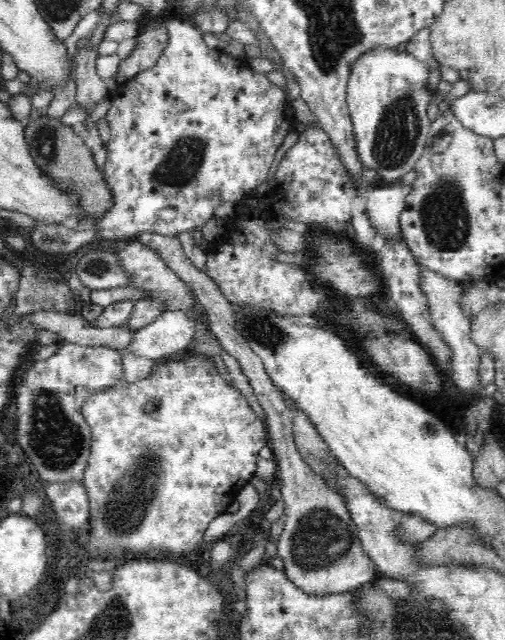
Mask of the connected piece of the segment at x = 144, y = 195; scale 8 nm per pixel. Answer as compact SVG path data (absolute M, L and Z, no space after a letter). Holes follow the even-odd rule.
M167 18L163 21L165 30L167 30L168 40L167 46L163 49L162 54L158 58L155 66L150 70L144 70L141 74L135 75L132 79L125 80L125 83L118 84L117 90L112 92L111 108L107 112L107 124L111 129L111 139L105 143L107 150L107 160L105 160L105 176L108 185L113 191L115 206L101 218L101 221L90 222L89 220L80 220L76 224L54 224L49 226L35 226L35 228L27 228L24 230L25 235L29 241L32 241L35 248L44 251L45 253L54 254L56 256L70 256L78 253L79 249L91 243L95 236L104 241L125 241L135 240L141 234L151 233L158 235L177 236L178 234L185 234L185 232L192 233L195 228L207 225L207 222L214 217L215 210L219 204L227 202L227 200L234 203L240 202L250 195L252 190L255 190L261 182L267 180L267 174L275 162L277 150L281 148L281 144L288 138L288 135L295 129L297 124L294 111L291 109L288 96L285 95L284 90L271 83L269 78L263 73L258 73L249 66L241 65L239 60L224 52L223 50L209 48L203 40L202 33L193 23L180 18ZM163 208L175 209L176 218L170 221L165 221L159 218L159 211Z

